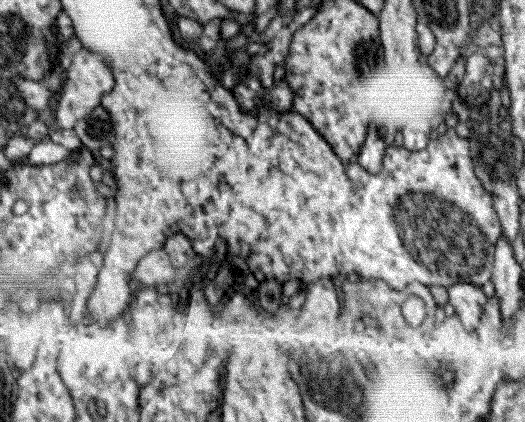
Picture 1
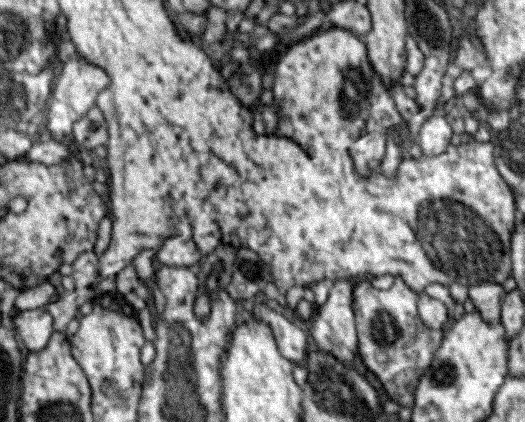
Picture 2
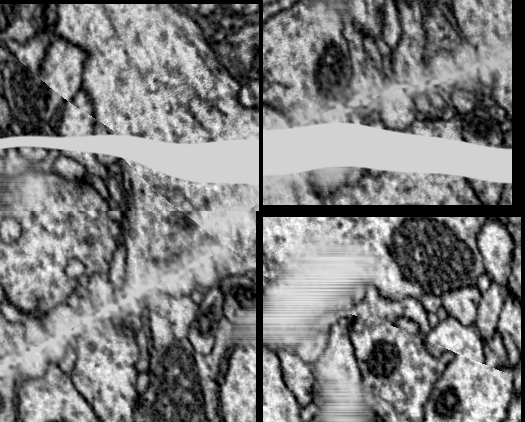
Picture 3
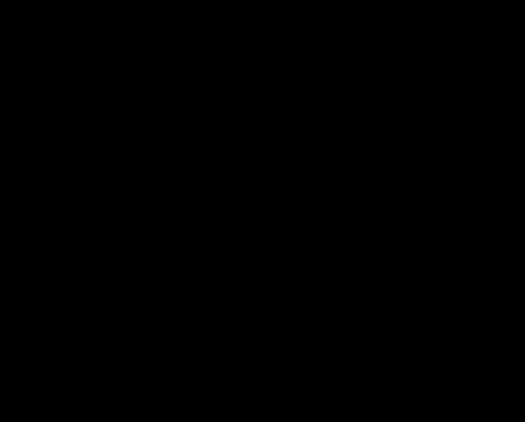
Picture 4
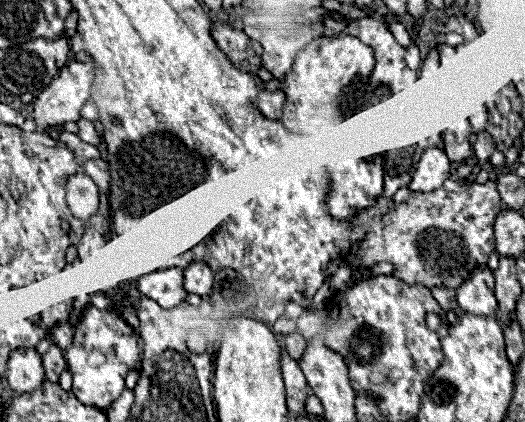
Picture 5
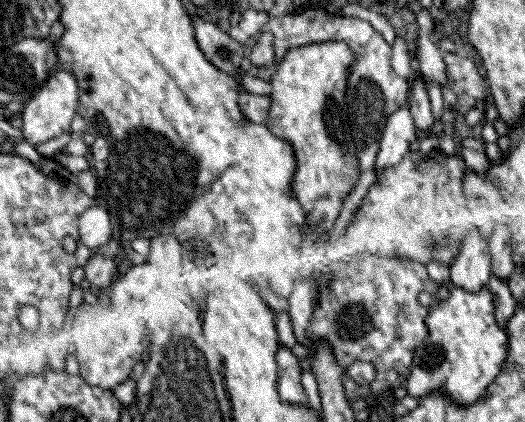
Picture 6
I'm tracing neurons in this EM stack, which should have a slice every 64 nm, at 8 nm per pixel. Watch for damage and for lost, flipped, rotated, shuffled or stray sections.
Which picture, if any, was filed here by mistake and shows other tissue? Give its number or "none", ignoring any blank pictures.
none

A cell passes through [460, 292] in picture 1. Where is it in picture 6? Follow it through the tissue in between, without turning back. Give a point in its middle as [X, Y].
[471, 271]

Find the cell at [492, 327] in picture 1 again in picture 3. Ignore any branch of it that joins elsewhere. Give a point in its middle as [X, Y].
[489, 309]

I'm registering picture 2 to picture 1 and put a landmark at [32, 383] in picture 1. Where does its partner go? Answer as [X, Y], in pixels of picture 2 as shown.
[44, 362]

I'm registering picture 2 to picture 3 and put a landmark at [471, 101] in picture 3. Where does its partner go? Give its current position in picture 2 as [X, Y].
[507, 121]

